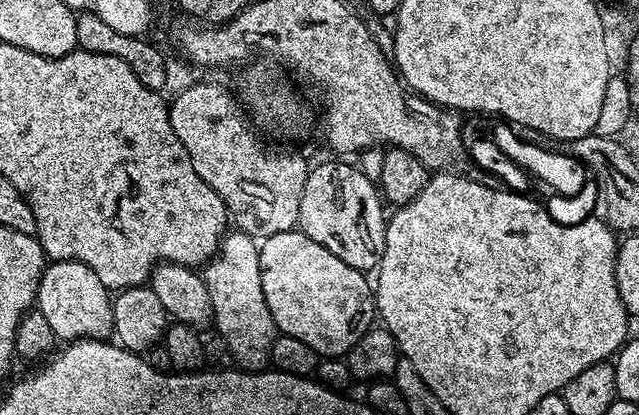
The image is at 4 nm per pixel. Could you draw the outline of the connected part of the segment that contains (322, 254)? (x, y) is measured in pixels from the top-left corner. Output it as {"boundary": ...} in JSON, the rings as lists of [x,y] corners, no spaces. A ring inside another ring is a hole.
{"boundary":[[[298,228],[289,232],[277,232],[277,236],[262,239],[259,263],[261,289],[265,291],[265,304],[269,304],[269,312],[275,321],[276,331],[279,334],[297,336],[297,340],[309,344],[309,348],[316,350],[320,356],[329,358],[346,356],[376,321],[372,279],[364,271],[353,268],[345,264],[345,260],[333,256],[333,252],[317,244],[317,240],[309,240],[309,236],[305,236]]]}

